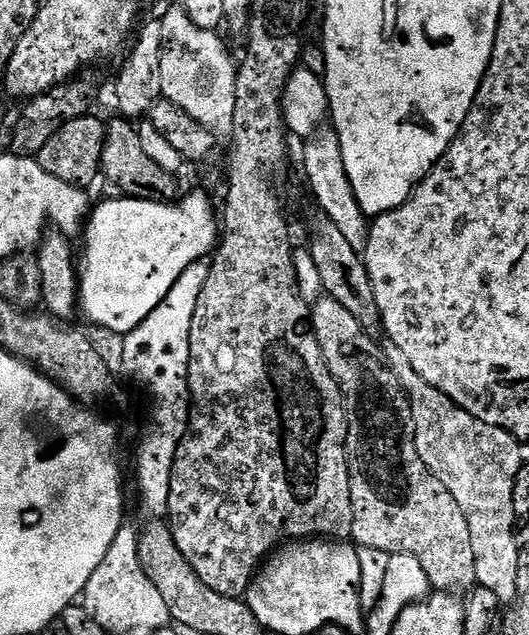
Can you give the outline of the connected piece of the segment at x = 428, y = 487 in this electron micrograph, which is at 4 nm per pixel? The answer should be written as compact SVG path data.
M322 296L312 303L311 329L317 338L319 348L323 352L324 362L327 364L332 378L339 385L340 394L343 395L345 422L348 424L348 434L345 437L345 454L348 456L348 474L349 483L351 484L352 502L352 532L350 539L358 547L369 547L372 550L383 551L386 555L405 554L415 556L419 560L419 564L423 564L423 572L427 573L427 580L434 591L462 592L461 590L465 589L465 591L468 591L477 581L475 552L471 548L471 528L467 528L466 517L463 516L463 510L459 508L459 504L456 503L454 496L451 495L451 492L447 491L443 482L426 468L426 465L423 464L423 460L418 454L418 450L414 446L414 440L409 429L412 414L409 408L408 394L405 393L398 377L390 369L388 359L384 355L384 349L380 345L376 346L373 343L376 342L374 335L367 333L359 324L359 320L355 320L355 316L351 316L351 312L347 312L347 308L343 308L343 304L339 304L339 300L328 296Z

